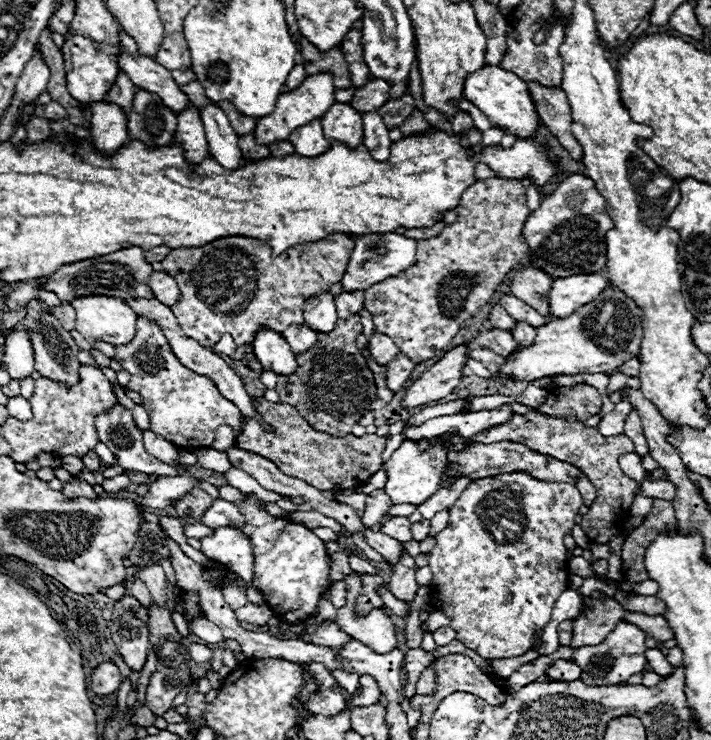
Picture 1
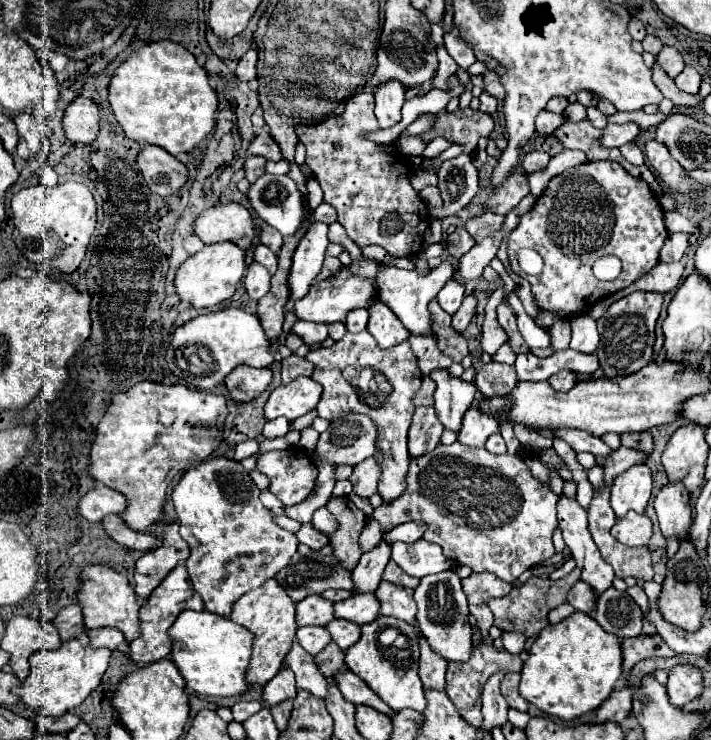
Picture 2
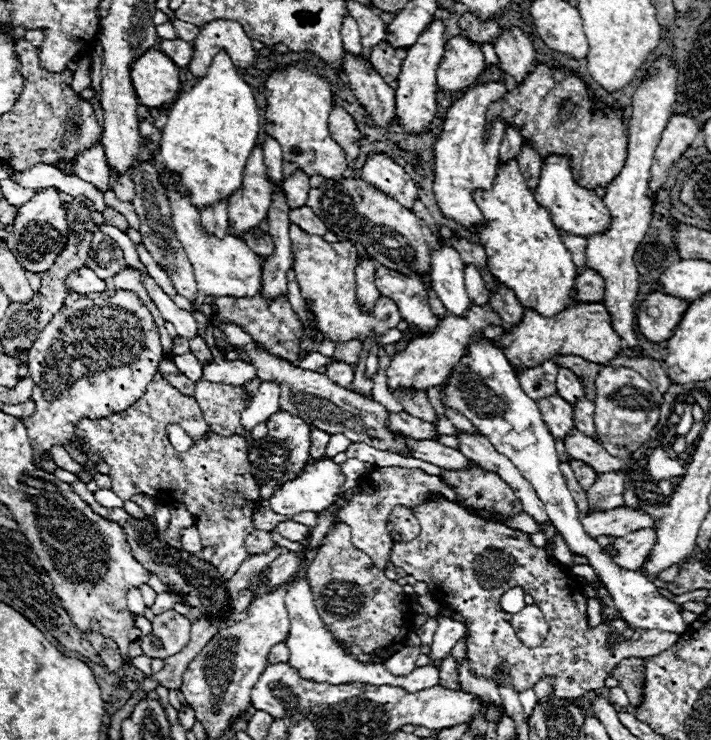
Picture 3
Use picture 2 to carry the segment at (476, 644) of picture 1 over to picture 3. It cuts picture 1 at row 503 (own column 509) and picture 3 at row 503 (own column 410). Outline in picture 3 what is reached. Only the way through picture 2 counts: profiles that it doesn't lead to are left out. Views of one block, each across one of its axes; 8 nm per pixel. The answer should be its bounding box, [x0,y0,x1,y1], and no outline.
[440,462,522,518]

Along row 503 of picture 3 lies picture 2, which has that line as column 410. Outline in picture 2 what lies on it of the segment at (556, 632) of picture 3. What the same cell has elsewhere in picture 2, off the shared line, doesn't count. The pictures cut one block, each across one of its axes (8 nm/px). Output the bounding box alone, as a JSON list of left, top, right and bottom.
[408,406,444,458]

